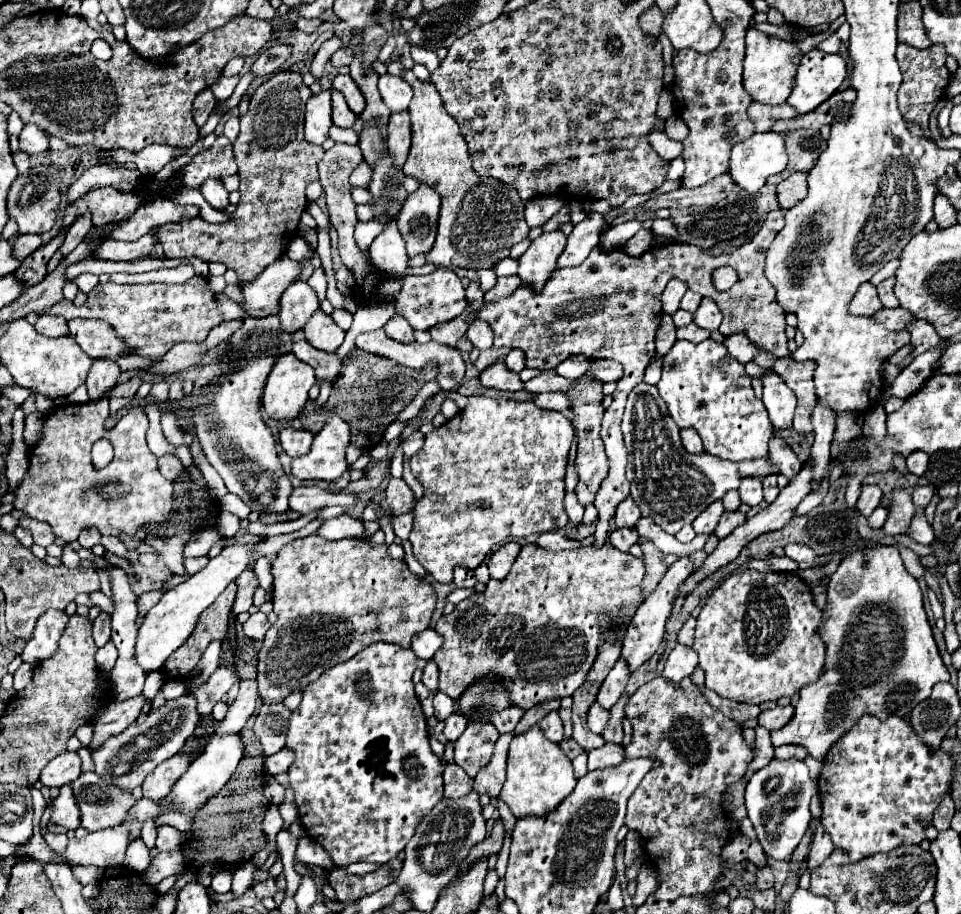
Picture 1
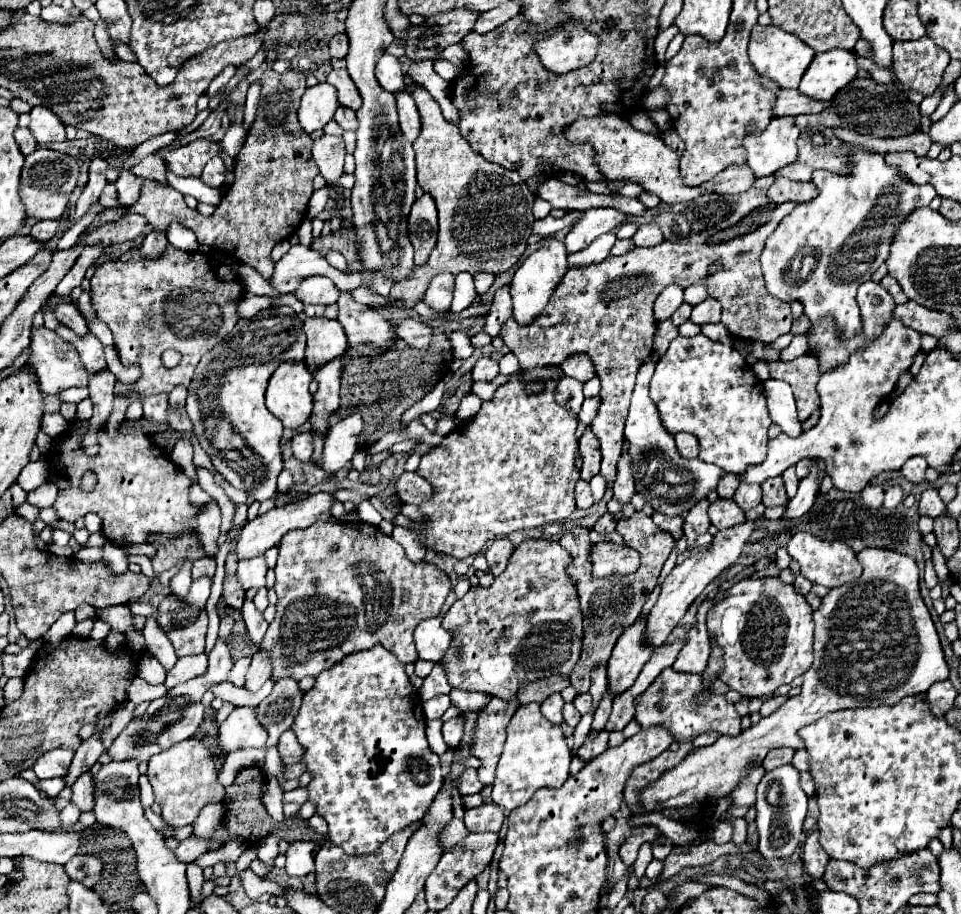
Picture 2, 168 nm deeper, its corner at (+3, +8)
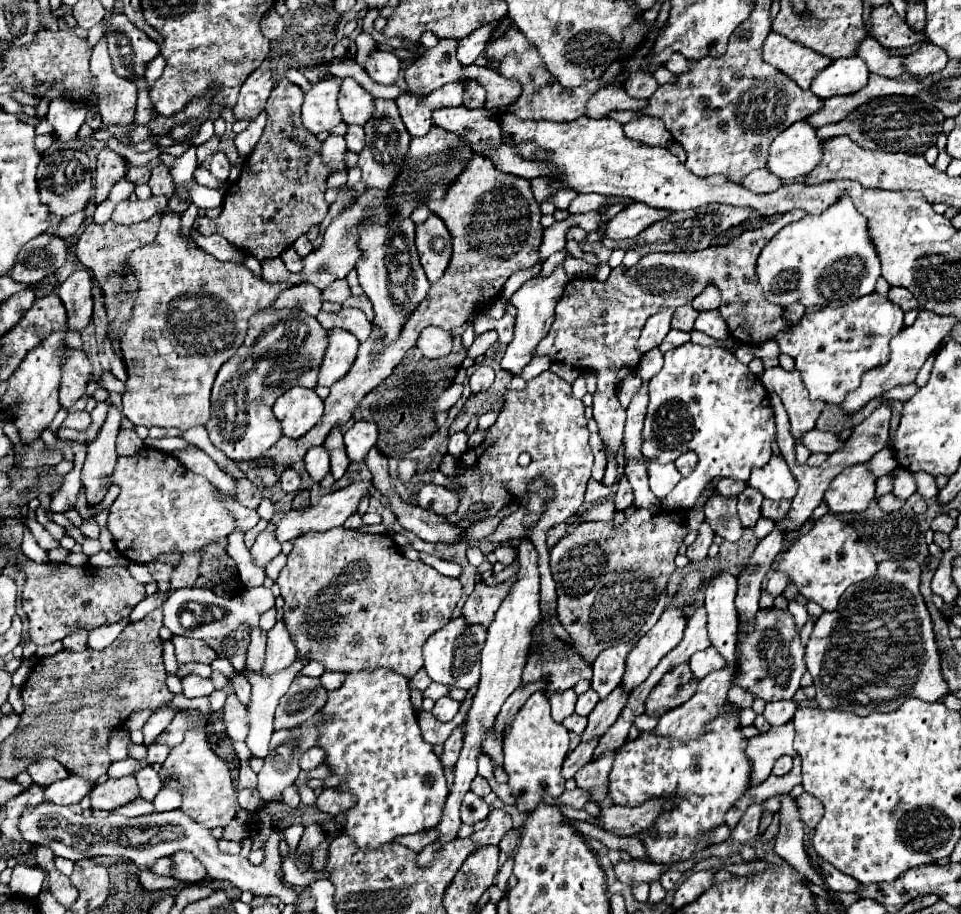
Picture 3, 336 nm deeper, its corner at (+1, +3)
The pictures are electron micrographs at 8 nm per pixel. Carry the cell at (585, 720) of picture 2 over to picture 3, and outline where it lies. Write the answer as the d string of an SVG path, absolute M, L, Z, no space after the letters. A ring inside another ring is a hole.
M637 638L611 646L603 650L597 660L593 662L593 678L591 678L591 688L599 694L599 698L607 698L615 686L621 684L623 672L625 672L625 658L629 650L635 646Z

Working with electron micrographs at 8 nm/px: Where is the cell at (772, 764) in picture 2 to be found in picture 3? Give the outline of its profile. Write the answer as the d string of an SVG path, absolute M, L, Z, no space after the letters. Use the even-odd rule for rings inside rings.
M781 756L773 766L773 774L783 776L783 774L787 774L791 770L791 766L793 766L793 758L791 756Z

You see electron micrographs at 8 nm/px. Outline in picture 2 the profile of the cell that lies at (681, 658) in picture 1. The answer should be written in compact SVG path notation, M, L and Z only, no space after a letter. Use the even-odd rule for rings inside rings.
M707 599L701 603L699 611L697 611L697 627L691 627L687 637L687 645L681 649L677 661L673 663L673 669L675 671L683 671L683 673L697 673L701 675L707 667L707 659L709 659L709 635L707 635L707 629L705 629L705 617L707 617L707 611L711 609L713 601Z

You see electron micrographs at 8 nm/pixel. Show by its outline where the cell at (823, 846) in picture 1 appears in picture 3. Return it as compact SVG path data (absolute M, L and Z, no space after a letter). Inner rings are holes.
M819 858L819 868L821 868L823 882L827 884L829 890L833 890L833 892L855 892L859 888L859 882L855 878L843 874L841 870L837 870L835 866L831 866L823 858Z

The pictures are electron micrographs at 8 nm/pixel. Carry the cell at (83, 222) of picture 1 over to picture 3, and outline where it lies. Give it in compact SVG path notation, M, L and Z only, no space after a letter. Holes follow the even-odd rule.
M103 148L97 156L97 168L95 168L95 204L103 202L115 182L119 182L127 172L125 158L111 152L109 148Z

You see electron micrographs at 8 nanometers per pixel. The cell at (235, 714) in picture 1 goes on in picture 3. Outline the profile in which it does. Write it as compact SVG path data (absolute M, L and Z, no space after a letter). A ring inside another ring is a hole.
M277 622L269 632L267 632L267 652L265 652L265 664L261 674L271 676L277 674L285 668L289 668L297 660L295 646L285 630L283 622Z

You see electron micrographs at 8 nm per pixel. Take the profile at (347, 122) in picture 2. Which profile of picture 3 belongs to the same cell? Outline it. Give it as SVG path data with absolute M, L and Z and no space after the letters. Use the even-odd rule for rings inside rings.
M347 126L345 140L347 140L347 148L349 148L351 152L357 152L357 154L359 154L359 150L363 150L363 146L365 146L363 126Z

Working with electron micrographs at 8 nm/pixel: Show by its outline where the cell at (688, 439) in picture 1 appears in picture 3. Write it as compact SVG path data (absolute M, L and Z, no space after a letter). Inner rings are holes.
M685 452L685 454L681 454L681 456L675 460L675 466L677 466L677 470L679 470L683 476L689 476L689 474L695 470L695 466L697 466L697 454L695 454L695 452Z

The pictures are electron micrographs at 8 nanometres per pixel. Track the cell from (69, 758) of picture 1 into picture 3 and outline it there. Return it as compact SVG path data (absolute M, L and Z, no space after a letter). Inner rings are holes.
M43 760L43 762L35 762L27 768L27 772L31 774L33 782L35 784L41 784L41 786L49 786L51 782L57 782L57 780L63 780L67 778L67 770L63 768L63 764L59 764L57 760Z

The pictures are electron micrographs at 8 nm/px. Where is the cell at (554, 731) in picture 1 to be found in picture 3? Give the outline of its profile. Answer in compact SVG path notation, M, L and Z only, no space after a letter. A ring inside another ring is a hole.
M565 690L563 694L553 694L549 698L553 720L561 724L567 716L571 716L573 714L573 708L575 708L575 700L577 700L577 696L575 696L573 690Z

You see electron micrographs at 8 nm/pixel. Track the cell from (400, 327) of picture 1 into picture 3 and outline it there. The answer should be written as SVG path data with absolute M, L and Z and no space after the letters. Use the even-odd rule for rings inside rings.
M427 326L417 338L417 348L423 352L425 358L447 356L447 352L451 350L451 344L453 344L451 334L435 326Z

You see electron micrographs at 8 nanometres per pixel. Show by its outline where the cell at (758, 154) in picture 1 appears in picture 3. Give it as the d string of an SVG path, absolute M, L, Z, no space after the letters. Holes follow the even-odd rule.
M795 122L783 130L767 154L767 170L783 182L795 182L809 174L821 158L821 140L807 122Z

